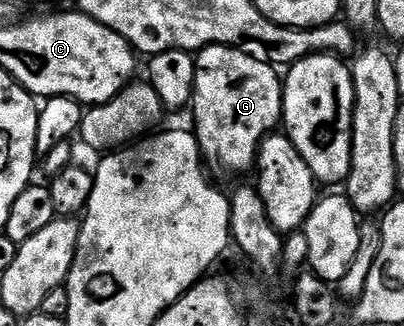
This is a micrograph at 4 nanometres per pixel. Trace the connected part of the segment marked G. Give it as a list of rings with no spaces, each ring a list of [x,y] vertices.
[[[220,44],[195,56],[195,95],[190,107],[195,108],[193,131],[208,165],[216,164],[223,172],[247,172],[256,167],[263,139],[280,127],[283,118],[283,80],[275,72],[272,65]]]

